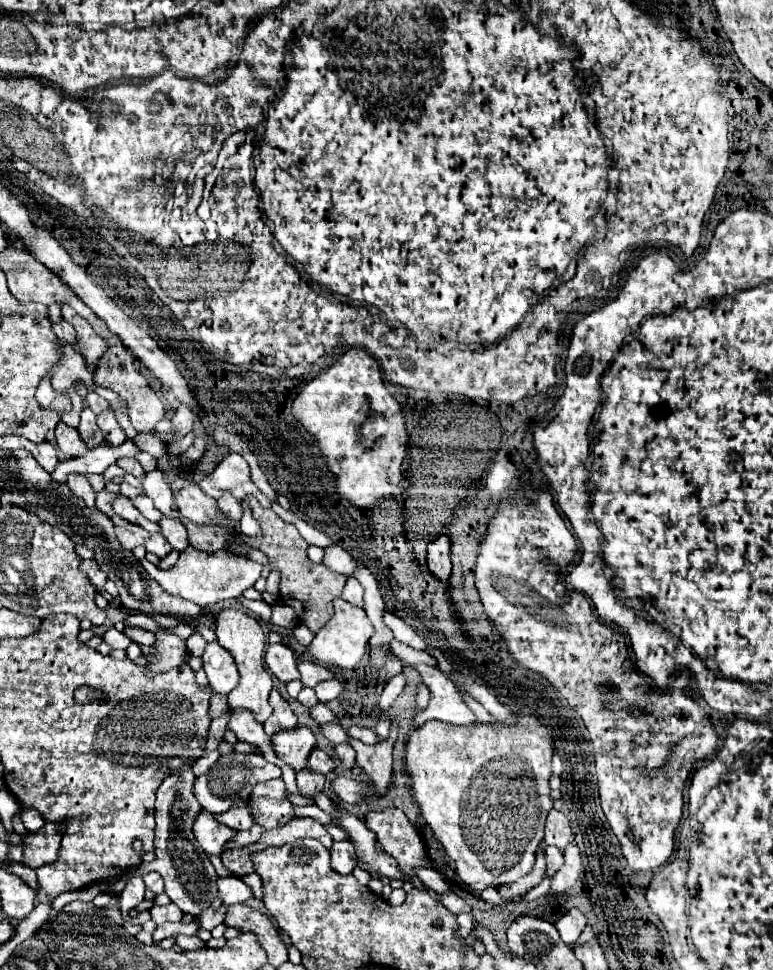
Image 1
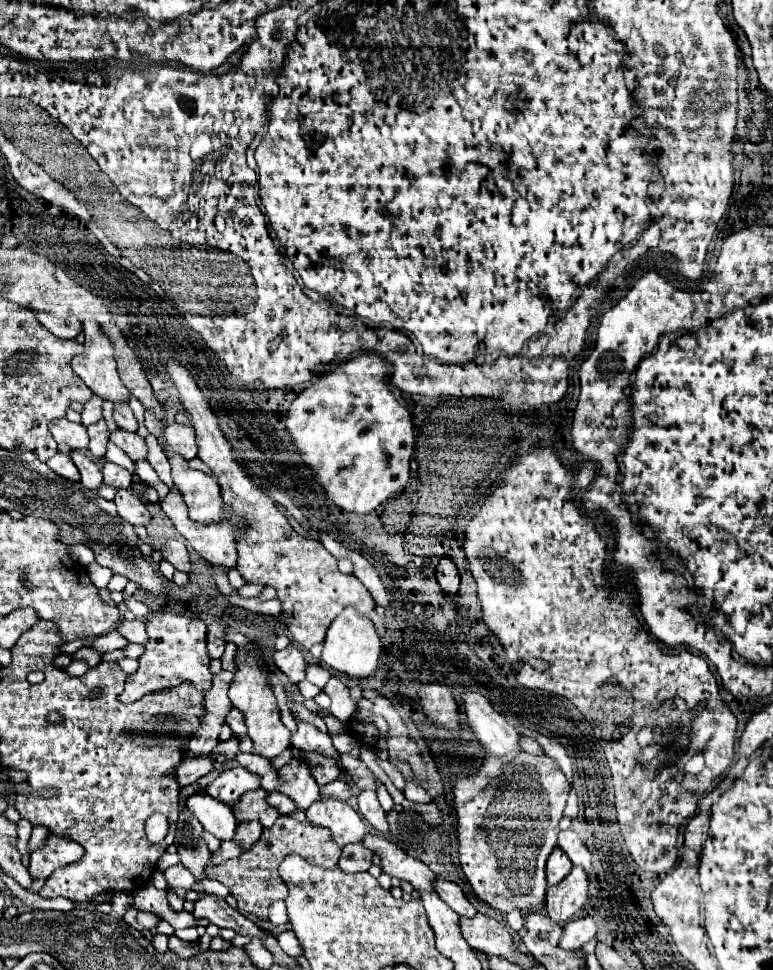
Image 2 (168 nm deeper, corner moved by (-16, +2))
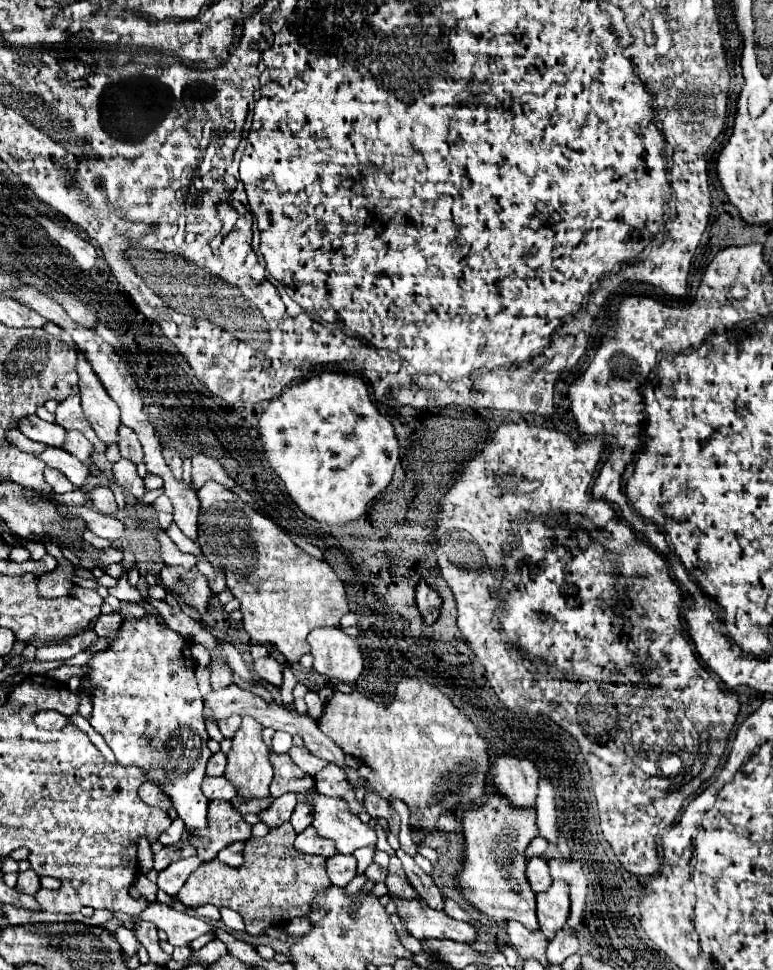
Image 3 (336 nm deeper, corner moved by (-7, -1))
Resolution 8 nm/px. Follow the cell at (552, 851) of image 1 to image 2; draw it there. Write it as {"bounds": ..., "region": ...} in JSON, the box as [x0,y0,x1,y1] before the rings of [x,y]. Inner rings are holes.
{"bounds":[546,848,572,884],"region":[[[556,848],[552,852],[552,856],[548,856],[548,864],[546,864],[546,878],[548,878],[548,884],[558,884],[562,882],[568,872],[572,870],[572,862],[568,860],[568,856]]]}

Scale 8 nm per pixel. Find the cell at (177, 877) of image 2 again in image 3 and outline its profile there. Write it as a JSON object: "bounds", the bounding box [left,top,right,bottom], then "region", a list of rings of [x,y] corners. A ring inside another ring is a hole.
{"bounds":[157,855,203,897],"region":[[[197,855],[171,863],[167,869],[163,869],[163,871],[159,873],[159,879],[157,879],[159,889],[165,891],[167,895],[175,897],[175,895],[179,893],[179,889],[187,883],[187,877],[189,877],[201,863],[203,863],[203,861],[201,861]]]}

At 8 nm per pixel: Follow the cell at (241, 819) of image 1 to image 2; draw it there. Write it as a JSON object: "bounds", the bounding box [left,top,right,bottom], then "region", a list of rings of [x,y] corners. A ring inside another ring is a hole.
{"bounds":[234,822,262,852],"region":[[[260,822],[238,824],[234,842],[240,844],[240,850],[242,850],[242,852],[248,852],[248,850],[252,850],[252,844],[256,844],[256,840],[260,840],[260,834],[262,834]]]}

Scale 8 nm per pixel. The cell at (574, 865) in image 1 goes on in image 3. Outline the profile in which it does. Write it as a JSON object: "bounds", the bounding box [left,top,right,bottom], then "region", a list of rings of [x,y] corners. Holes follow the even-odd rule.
{"bounds":[537,881,569,941],"region":[[[553,881],[553,885],[537,893],[537,919],[545,937],[551,941],[555,933],[565,927],[569,917],[569,885],[565,881]]]}

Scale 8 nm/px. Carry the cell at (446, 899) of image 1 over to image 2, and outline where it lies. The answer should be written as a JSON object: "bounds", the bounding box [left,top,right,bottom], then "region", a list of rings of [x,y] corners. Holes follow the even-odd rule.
{"bounds":[436,878,476,916],"region":[[[436,878],[436,892],[460,916],[474,916],[476,914],[474,906],[468,902],[468,898],[464,896],[464,892],[460,890],[458,884],[448,882],[448,880],[442,880],[442,878]]]}

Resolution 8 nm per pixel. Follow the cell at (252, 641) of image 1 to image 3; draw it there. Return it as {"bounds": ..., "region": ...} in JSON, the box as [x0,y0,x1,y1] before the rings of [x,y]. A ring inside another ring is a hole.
{"bounds":[225,717,273,799],"region":[[[243,717],[243,723],[233,737],[233,745],[227,755],[225,777],[239,787],[239,795],[243,797],[257,797],[257,799],[269,797],[269,785],[273,781],[273,765],[269,761],[271,749],[265,745],[261,731],[263,731],[263,725],[259,725],[251,717]]]}

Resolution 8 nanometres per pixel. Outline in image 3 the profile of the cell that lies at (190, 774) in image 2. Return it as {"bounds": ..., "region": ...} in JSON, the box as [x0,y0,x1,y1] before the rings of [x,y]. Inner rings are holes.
{"bounds":[139,781,171,809],"region":[[[145,781],[139,789],[139,797],[147,805],[153,805],[153,807],[159,807],[159,809],[169,809],[171,807],[171,799],[167,795],[163,795],[163,789],[157,783]]]}

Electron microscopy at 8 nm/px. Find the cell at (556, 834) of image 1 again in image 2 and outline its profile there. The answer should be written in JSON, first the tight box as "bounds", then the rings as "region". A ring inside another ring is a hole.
{"bounds":[558,830,592,872],"region":[[[570,830],[560,832],[560,836],[558,836],[558,848],[564,850],[566,856],[570,856],[570,860],[572,860],[574,866],[580,866],[586,872],[590,872],[590,864],[592,864],[590,862],[590,852],[588,852],[586,844],[574,832],[570,832]]]}

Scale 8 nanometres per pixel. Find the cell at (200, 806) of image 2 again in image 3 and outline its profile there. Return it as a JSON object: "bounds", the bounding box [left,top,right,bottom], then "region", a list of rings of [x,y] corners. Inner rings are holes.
{"bounds":[89,615,211,831],"region":[[[155,615],[141,619],[127,619],[121,625],[119,637],[107,647],[105,653],[95,655],[89,661],[93,691],[93,717],[91,725],[105,737],[115,757],[123,765],[137,765],[147,769],[147,781],[159,783],[161,789],[171,797],[177,815],[185,821],[189,831],[207,827],[209,801],[201,793],[205,779],[205,765],[211,755],[207,749],[207,729],[203,723],[203,699],[195,679],[195,663],[191,657],[191,641],[177,631],[171,631]]]}

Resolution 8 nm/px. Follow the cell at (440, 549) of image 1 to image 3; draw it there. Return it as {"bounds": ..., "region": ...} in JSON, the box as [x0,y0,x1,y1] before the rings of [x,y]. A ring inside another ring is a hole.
{"bounds":[417,579,443,623],"region":[[[421,579],[419,585],[417,585],[417,607],[419,607],[419,611],[421,611],[421,615],[425,617],[427,623],[437,621],[441,605],[443,605],[441,595],[433,587],[429,587],[425,579]]]}

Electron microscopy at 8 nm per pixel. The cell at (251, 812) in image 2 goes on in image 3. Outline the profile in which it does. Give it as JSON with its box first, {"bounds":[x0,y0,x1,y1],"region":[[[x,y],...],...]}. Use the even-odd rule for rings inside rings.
{"bounds":[183,799,251,861],"region":[[[217,799],[211,801],[209,807],[209,827],[203,831],[187,831],[183,839],[187,839],[203,861],[211,861],[217,857],[217,851],[235,843],[251,839],[251,825],[245,823],[241,811],[231,805],[231,801]]]}

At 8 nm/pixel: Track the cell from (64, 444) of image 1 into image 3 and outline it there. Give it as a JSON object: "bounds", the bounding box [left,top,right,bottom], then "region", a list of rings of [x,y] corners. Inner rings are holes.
{"bounds":[19,415,67,447],"region":[[[29,415],[27,419],[19,421],[19,431],[39,443],[45,443],[49,447],[63,447],[67,431],[57,423],[47,423],[39,419],[37,415]]]}

